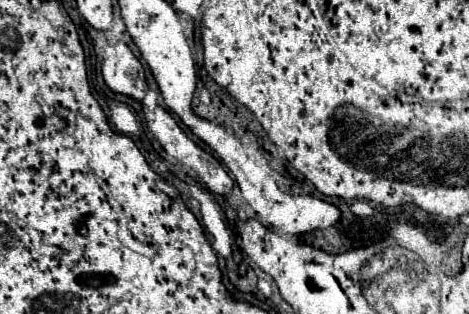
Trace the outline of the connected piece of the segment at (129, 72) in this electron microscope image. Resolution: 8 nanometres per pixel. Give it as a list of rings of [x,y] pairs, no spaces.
[[[123,50],[115,56],[103,60],[103,80],[105,84],[119,94],[127,94],[131,98],[143,100],[147,92],[145,72],[141,62],[131,50]]]

